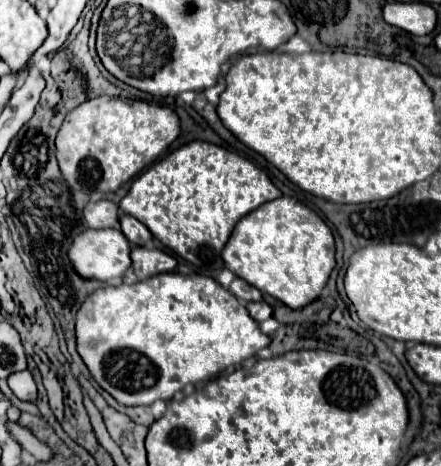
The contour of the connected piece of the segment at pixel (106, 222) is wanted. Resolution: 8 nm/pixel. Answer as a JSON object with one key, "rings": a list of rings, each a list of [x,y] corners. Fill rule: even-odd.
{"rings":[[[111,200],[89,202],[83,212],[89,228],[117,228],[119,208]]]}

